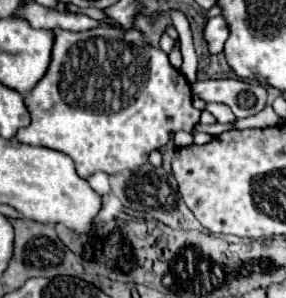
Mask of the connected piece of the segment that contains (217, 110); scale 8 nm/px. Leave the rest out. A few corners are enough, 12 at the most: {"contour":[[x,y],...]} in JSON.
{"contour":[[208,103],[210,111],[218,123],[232,123],[232,111],[228,105]]}

